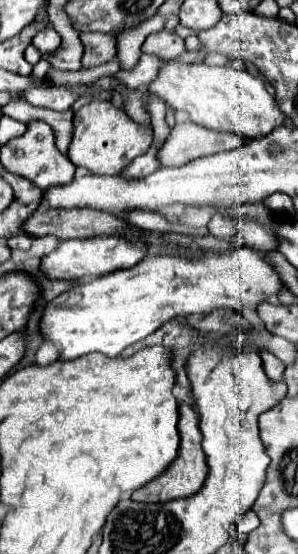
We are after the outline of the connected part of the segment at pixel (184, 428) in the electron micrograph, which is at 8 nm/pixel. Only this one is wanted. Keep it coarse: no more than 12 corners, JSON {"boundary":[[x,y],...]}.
{"boundary":[[180,404],[180,452],[138,502],[192,496],[208,474],[198,414]]}

